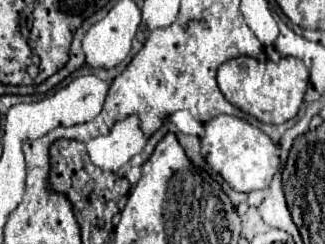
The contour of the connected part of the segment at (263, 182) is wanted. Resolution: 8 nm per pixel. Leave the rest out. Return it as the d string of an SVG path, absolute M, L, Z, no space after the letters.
M219 115L203 127L205 135L201 139L201 155L235 191L251 193L271 185L271 177L281 165L279 147L263 131L243 119L229 115Z

